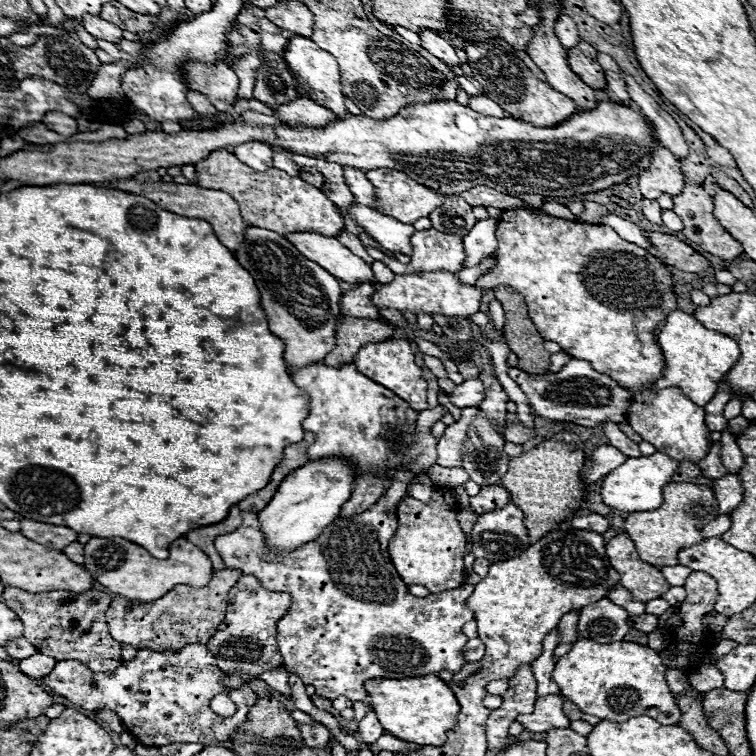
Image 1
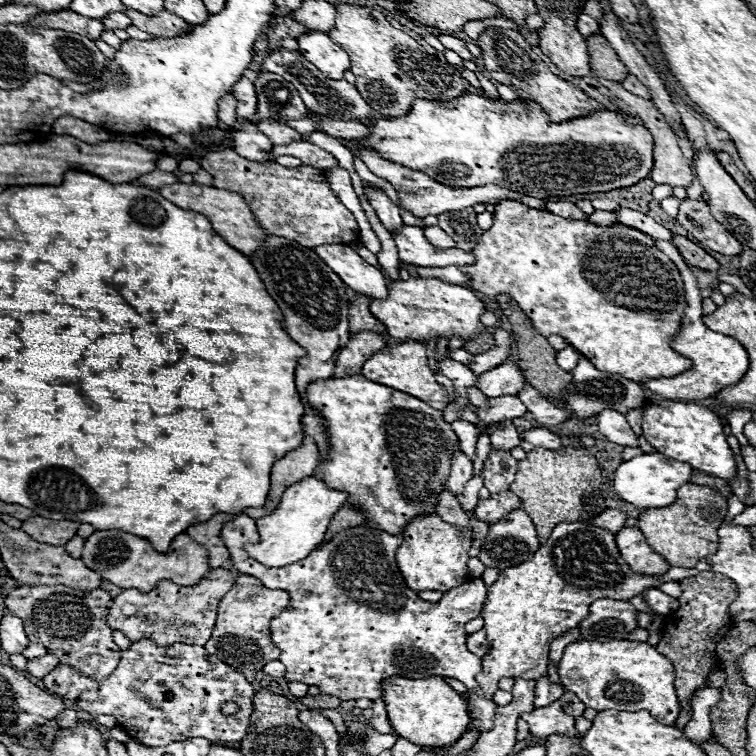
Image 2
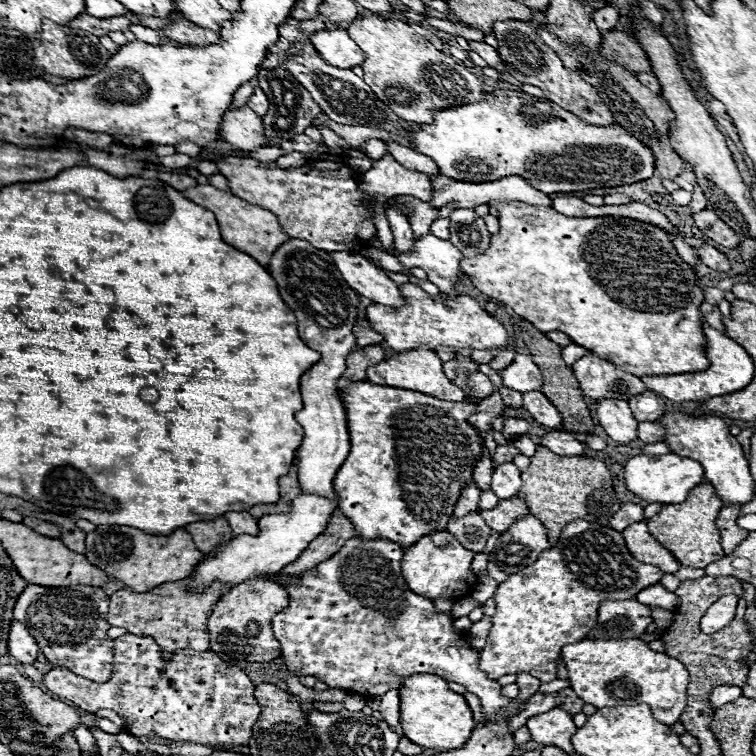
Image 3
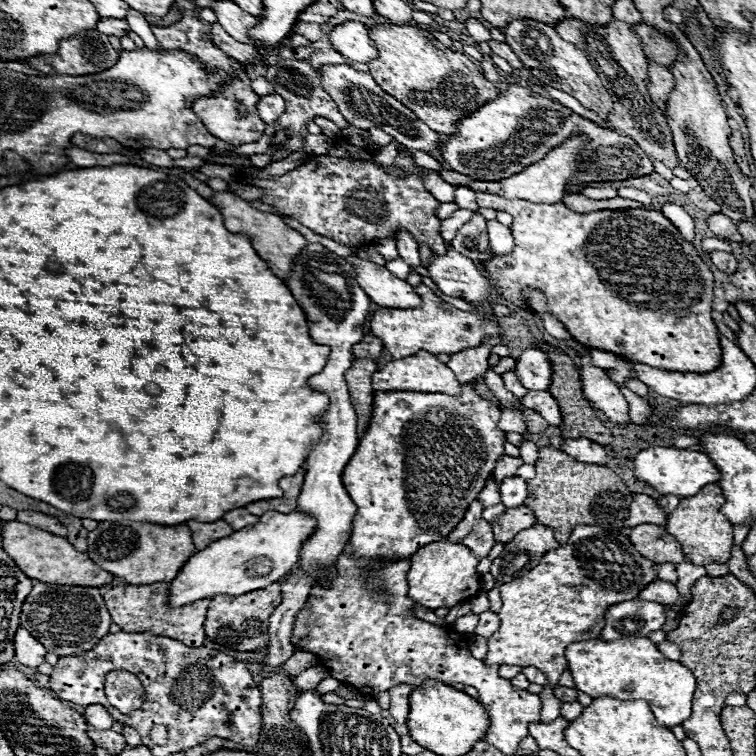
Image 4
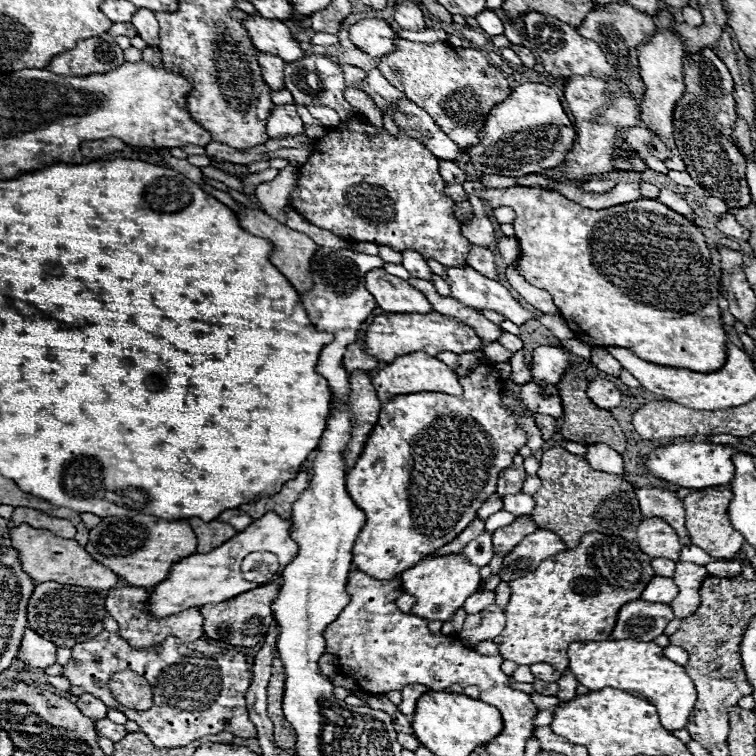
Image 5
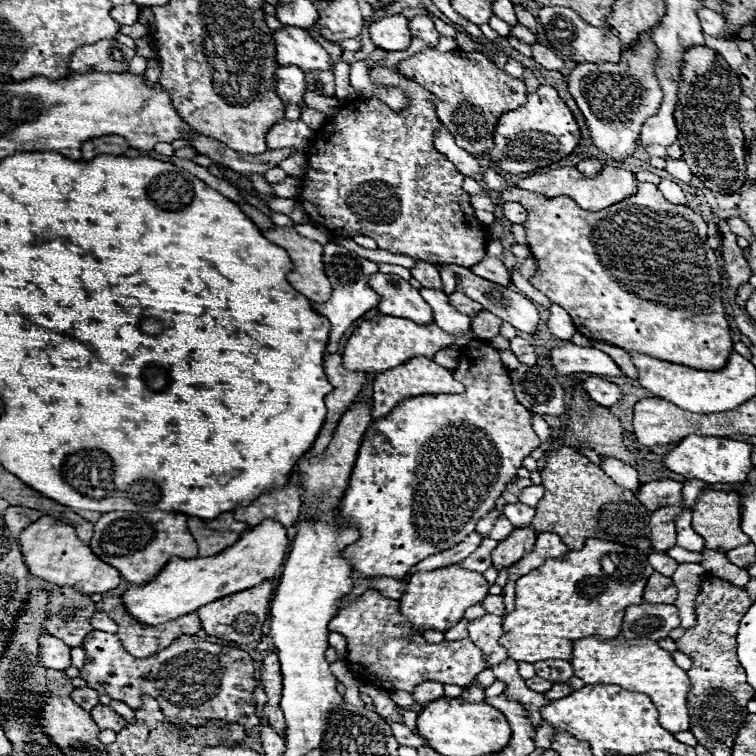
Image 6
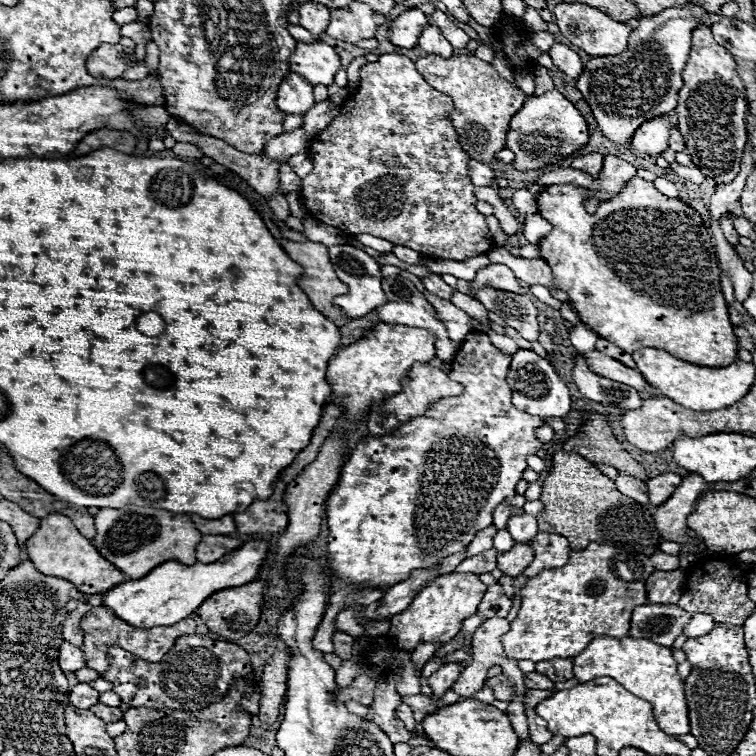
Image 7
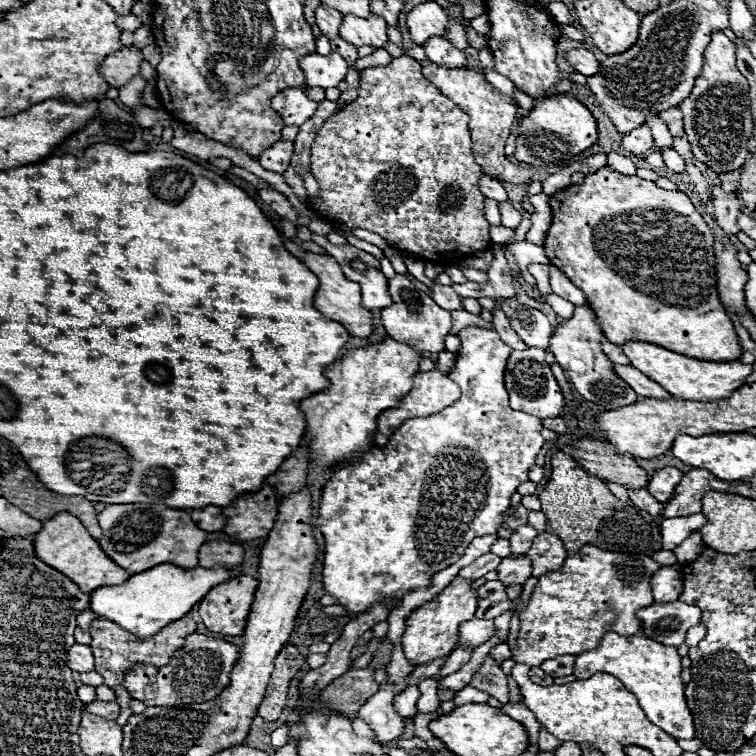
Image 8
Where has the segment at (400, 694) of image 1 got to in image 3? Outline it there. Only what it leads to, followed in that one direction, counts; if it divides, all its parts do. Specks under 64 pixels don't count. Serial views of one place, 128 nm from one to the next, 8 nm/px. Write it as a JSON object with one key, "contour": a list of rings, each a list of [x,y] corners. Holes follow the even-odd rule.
{"contour":[[[412,676],[412,680],[404,682],[400,688],[400,724],[404,728],[404,736],[422,748],[430,748],[436,752],[452,752],[462,748],[476,728],[472,710],[466,704],[466,698],[452,692],[446,680],[440,676]]]}

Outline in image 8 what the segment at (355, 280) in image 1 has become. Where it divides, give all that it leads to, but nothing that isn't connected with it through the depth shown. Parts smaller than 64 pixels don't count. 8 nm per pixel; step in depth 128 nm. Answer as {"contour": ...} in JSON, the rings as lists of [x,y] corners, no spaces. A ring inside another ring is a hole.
{"contour":[[[396,274],[394,278],[390,278],[388,290],[392,294],[394,304],[390,304],[388,308],[382,308],[382,324],[384,324],[386,332],[390,334],[390,338],[394,338],[418,352],[430,352],[430,354],[444,352],[444,338],[452,328],[450,312],[440,308],[428,294],[416,290],[410,276]]]}

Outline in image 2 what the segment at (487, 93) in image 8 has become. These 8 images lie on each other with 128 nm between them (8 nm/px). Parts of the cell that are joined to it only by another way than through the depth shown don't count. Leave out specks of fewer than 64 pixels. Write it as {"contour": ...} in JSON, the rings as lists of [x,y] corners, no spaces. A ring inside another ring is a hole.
{"contour":[[[338,4],[336,28],[332,28],[328,34],[332,34],[336,44],[340,44],[350,54],[350,60],[352,60],[350,70],[358,76],[356,78],[356,86],[358,86],[360,94],[372,104],[372,108],[376,108],[386,118],[406,116],[410,112],[412,102],[416,98],[424,98],[424,100],[454,100],[454,98],[460,98],[464,92],[468,92],[466,78],[456,74],[456,70],[446,62],[444,56],[430,54],[408,32],[396,30],[386,20],[386,16],[380,10],[376,10],[376,8],[364,8],[360,4]]]}

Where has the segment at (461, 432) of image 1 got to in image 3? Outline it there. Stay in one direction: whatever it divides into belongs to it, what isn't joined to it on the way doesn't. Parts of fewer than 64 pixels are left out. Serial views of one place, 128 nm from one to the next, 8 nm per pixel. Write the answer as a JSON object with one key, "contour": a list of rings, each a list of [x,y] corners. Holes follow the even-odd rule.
{"contour":[[[500,386],[498,388],[502,400],[506,406],[514,406],[514,408],[522,408],[522,392],[516,392],[512,388],[506,388],[506,386]],[[470,482],[464,490],[462,490],[462,496],[454,508],[454,516],[466,516],[466,514],[472,514],[478,510],[478,502],[480,502],[480,490],[476,488],[474,482]]]}

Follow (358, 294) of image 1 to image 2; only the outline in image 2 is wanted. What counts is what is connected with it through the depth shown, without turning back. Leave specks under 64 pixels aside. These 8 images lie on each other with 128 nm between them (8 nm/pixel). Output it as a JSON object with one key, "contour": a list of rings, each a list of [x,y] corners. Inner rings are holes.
{"contour":[[[356,296],[350,304],[350,334],[358,334],[362,330],[366,332],[376,332],[376,334],[386,334],[384,324],[380,324],[380,320],[376,320],[370,312],[368,312],[370,300],[364,296]]]}

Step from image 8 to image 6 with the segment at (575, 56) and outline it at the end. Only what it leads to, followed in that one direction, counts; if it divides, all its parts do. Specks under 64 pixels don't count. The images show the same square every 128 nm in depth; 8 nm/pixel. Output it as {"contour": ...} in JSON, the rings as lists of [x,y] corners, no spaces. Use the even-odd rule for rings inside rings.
{"contour":[[[534,44],[532,50],[534,50],[534,52],[532,52],[532,58],[534,58],[540,66],[544,66],[544,68],[548,68],[548,70],[556,70],[556,72],[560,72],[562,68],[566,68],[564,58],[562,58],[558,52],[554,52],[552,48],[542,46],[542,44]]]}

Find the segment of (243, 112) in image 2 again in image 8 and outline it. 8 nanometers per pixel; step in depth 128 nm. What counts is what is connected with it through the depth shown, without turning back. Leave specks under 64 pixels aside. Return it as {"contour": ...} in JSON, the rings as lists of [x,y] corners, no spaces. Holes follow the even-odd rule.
{"contour":[[[278,140],[274,146],[270,146],[268,150],[264,150],[260,156],[258,156],[258,162],[270,170],[270,172],[276,172],[276,174],[284,174],[290,166],[290,158],[294,154],[294,144],[292,142],[284,142],[284,140]]]}

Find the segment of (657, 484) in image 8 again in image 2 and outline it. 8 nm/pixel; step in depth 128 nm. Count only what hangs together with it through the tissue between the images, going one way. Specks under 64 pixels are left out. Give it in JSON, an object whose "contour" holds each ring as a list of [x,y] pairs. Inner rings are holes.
{"contour":[[[606,510],[606,512],[602,512],[600,516],[596,516],[596,518],[592,520],[592,524],[596,524],[596,526],[600,526],[600,528],[610,530],[610,532],[616,534],[616,532],[622,530],[622,526],[624,526],[626,520],[628,520],[626,512],[622,512],[622,510]]]}

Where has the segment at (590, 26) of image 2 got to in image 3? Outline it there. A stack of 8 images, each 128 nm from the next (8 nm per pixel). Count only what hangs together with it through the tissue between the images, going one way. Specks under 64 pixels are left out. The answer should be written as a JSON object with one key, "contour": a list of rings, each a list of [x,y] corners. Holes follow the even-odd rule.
{"contour":[[[606,6],[606,8],[600,8],[598,12],[594,12],[594,18],[596,18],[596,26],[600,30],[614,30],[618,24],[620,24],[620,12],[618,8],[612,8],[612,6]]]}

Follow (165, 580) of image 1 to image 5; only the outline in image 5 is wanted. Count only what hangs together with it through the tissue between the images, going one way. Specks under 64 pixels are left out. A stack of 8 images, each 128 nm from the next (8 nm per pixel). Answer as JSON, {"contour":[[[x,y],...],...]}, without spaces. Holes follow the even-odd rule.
{"contour":[[[108,516],[90,530],[86,550],[94,560],[126,578],[130,586],[156,586],[160,584],[170,566],[186,556],[196,554],[196,536],[186,520],[162,520],[156,516],[136,516],[136,522],[126,516]]]}

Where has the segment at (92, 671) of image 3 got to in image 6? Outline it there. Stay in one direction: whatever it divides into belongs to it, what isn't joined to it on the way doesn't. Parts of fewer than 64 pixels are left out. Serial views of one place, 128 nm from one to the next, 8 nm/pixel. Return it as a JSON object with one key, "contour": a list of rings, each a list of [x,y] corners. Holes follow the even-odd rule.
{"contour":[[[54,588],[48,612],[50,618],[46,630],[74,648],[82,646],[84,636],[92,630],[90,618],[94,616],[96,608],[90,596],[84,596],[74,588]]]}

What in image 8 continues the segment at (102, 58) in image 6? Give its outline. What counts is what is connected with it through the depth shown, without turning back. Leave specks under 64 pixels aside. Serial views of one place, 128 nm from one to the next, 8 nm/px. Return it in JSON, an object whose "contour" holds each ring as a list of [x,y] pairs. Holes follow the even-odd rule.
{"contour":[[[126,46],[120,52],[108,56],[108,60],[104,60],[102,64],[102,76],[106,78],[106,82],[114,88],[122,88],[124,84],[128,84],[138,72],[140,72],[140,64],[142,64],[142,52],[134,46]]]}

